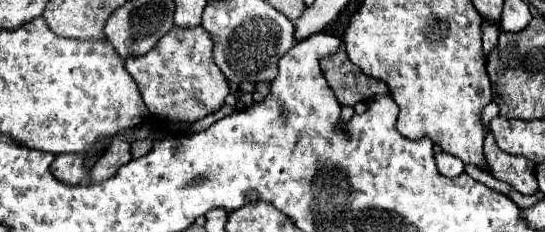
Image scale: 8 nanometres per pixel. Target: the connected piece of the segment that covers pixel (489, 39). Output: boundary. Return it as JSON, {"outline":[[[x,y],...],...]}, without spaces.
{"outline":[[[483,22],[483,56],[485,58],[495,48],[497,36],[499,36],[499,26],[489,26],[489,22]]]}

